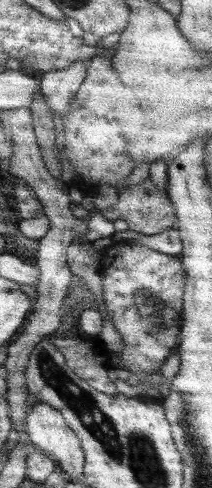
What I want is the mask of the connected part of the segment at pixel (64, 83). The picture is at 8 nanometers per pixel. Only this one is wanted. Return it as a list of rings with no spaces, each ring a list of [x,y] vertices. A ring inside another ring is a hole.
[[[84,59],[84,61],[72,63],[72,67],[66,67],[64,71],[44,73],[42,93],[44,93],[44,99],[48,103],[50,113],[54,117],[56,131],[60,131],[62,117],[66,115],[74,93],[80,89],[80,85],[86,77],[86,69],[88,69],[88,61]]]

